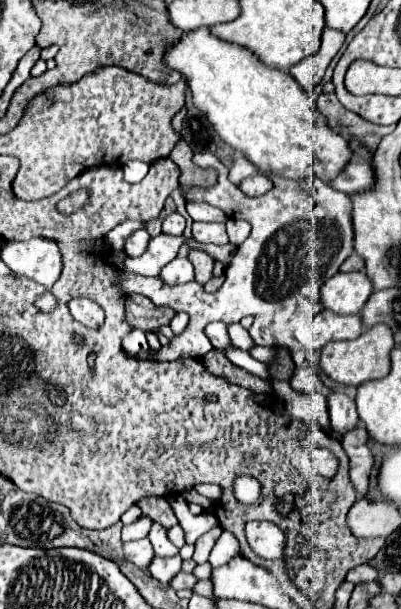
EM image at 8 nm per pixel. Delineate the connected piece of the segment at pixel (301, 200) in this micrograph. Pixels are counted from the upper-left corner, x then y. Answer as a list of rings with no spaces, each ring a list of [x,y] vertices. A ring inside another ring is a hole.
[[[196,152],[194,162],[204,168],[218,170],[218,184],[208,190],[190,190],[188,198],[192,202],[208,202],[218,206],[228,218],[242,218],[252,224],[252,234],[238,246],[236,256],[226,266],[224,284],[208,294],[198,282],[188,282],[182,286],[166,286],[160,278],[146,278],[132,274],[128,270],[118,272],[118,284],[126,294],[148,296],[156,306],[170,306],[178,312],[190,314],[190,324],[186,332],[172,338],[170,346],[164,346],[158,354],[150,350],[150,360],[178,360],[178,358],[202,358],[213,350],[204,334],[204,326],[214,320],[224,320],[226,324],[236,322],[236,314],[252,314],[256,320],[250,334],[258,346],[282,346],[290,350],[296,364],[292,388],[304,394],[312,390],[322,390],[318,386],[316,368],[306,360],[306,354],[298,348],[294,338],[292,318],[314,316],[322,310],[320,288],[324,278],[334,276],[340,264],[354,252],[354,230],[350,220],[350,198],[324,184],[318,178],[306,180],[286,180],[268,172],[274,188],[258,198],[246,198],[238,186],[228,180],[228,168],[212,152]],[[316,240],[318,240],[318,266],[316,266]],[[318,268],[318,270],[316,270]]]

